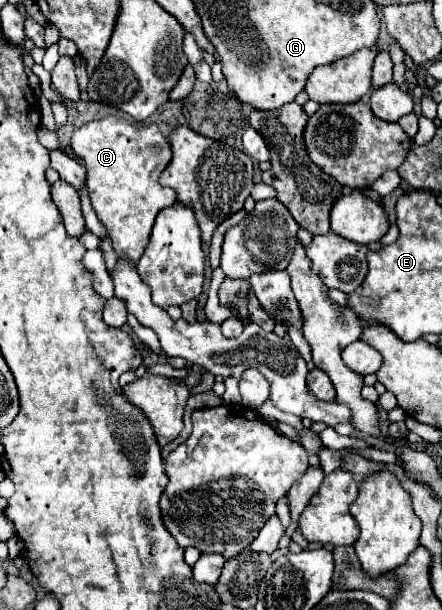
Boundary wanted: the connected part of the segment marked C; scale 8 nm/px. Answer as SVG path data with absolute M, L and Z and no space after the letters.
M108 115L76 129L72 135L72 149L84 159L92 207L100 223L108 229L112 247L118 255L136 263L148 243L158 211L178 201L174 191L164 191L164 187L158 185L160 173L172 159L168 139L154 123L136 127L126 119Z

